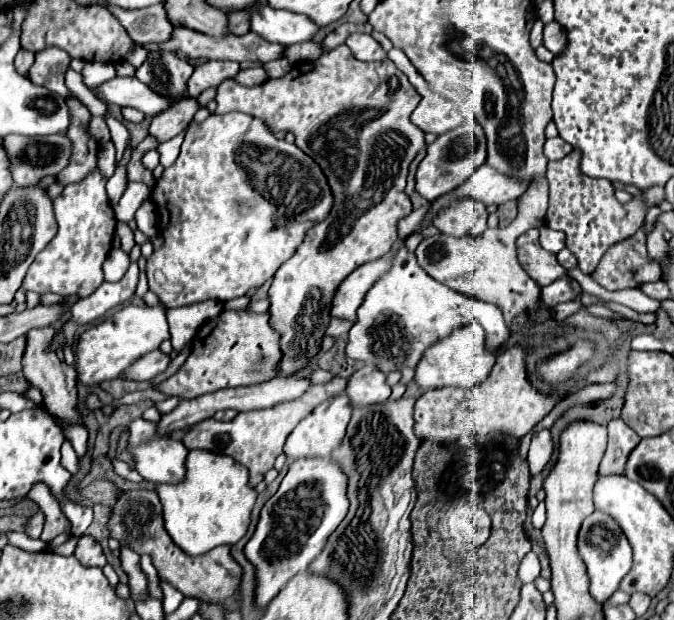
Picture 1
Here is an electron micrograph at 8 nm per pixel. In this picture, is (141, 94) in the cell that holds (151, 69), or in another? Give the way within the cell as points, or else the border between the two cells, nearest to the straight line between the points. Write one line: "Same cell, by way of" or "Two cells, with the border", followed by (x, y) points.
Two cells, with the border (135, 76), (139, 81), (148, 85), (155, 93), (163, 96), (164, 100), (168, 100), (170, 104)

